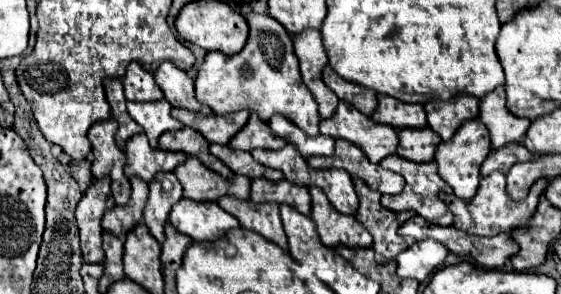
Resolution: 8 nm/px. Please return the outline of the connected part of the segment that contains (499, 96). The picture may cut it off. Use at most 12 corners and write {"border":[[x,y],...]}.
{"border":[[498,88],[480,100],[478,120],[492,148],[522,142],[530,122],[506,108]]}

